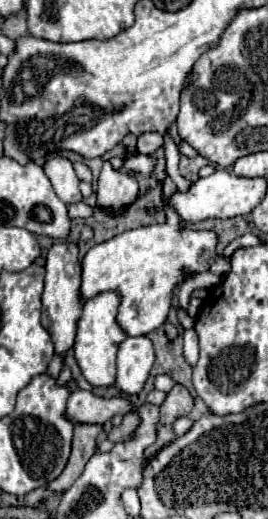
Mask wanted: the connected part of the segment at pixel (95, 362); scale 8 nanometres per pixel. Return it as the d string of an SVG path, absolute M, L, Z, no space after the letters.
M102 293L96 295L94 299L88 299L84 303L82 317L78 321L78 331L76 331L76 343L74 343L74 355L80 365L80 371L84 379L92 387L110 387L114 383L116 375L116 351L118 345L126 339L126 333L120 329L116 323L116 311L120 305L118 293Z

